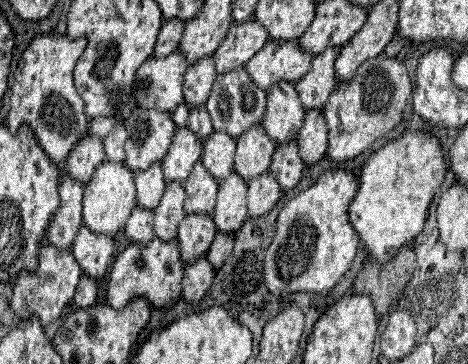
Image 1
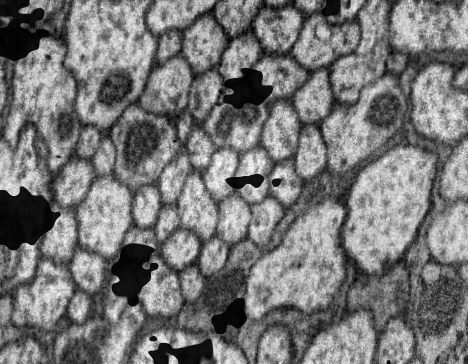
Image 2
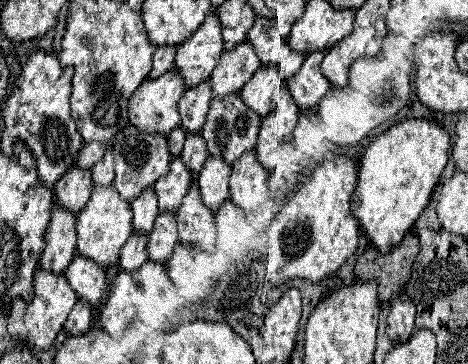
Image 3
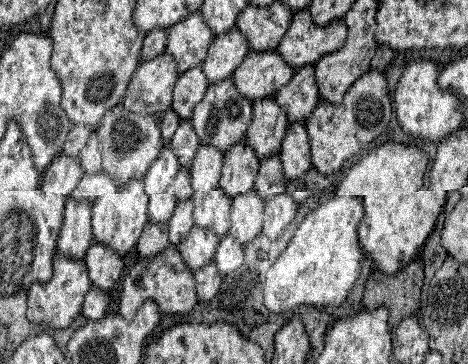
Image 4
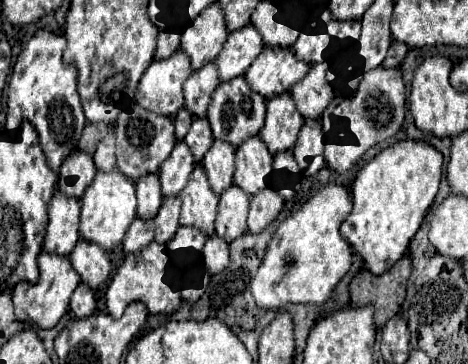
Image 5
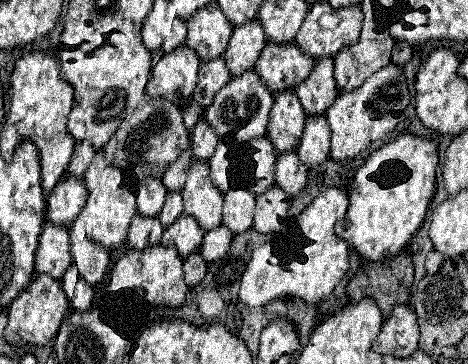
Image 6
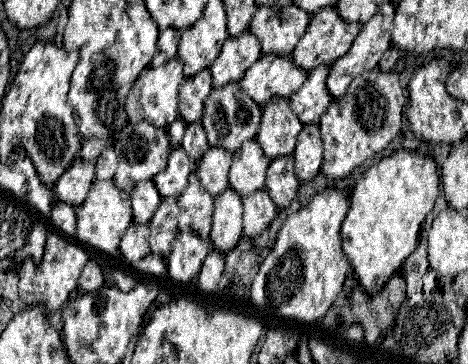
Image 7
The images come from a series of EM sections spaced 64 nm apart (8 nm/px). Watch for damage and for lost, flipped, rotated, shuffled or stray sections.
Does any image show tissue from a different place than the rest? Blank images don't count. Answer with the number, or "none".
none

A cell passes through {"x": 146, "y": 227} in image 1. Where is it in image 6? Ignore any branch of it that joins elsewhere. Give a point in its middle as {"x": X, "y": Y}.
{"x": 144, "y": 232}

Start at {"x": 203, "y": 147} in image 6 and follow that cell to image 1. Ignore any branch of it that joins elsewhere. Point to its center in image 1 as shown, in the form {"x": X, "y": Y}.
{"x": 199, "y": 119}

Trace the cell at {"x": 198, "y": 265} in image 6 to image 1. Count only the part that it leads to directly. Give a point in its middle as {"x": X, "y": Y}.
{"x": 198, "y": 277}

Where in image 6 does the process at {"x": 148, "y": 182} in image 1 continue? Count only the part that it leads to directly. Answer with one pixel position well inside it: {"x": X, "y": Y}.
{"x": 151, "y": 195}

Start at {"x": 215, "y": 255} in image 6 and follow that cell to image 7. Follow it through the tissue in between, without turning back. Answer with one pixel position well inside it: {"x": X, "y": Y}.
{"x": 209, "y": 277}

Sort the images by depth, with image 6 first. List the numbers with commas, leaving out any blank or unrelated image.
6, 2, 4, 5, 3, 7, 1

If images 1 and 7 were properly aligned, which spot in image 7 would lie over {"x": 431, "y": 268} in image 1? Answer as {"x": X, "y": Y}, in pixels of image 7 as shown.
{"x": 422, "y": 292}

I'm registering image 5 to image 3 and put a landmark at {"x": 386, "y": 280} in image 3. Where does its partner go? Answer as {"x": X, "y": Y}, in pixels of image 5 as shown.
{"x": 381, "y": 300}

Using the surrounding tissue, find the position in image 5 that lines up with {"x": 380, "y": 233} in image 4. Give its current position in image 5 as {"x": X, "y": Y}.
{"x": 366, "y": 233}

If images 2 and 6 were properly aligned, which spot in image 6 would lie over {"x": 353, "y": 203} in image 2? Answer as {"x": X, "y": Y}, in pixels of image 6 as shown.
{"x": 358, "y": 189}

